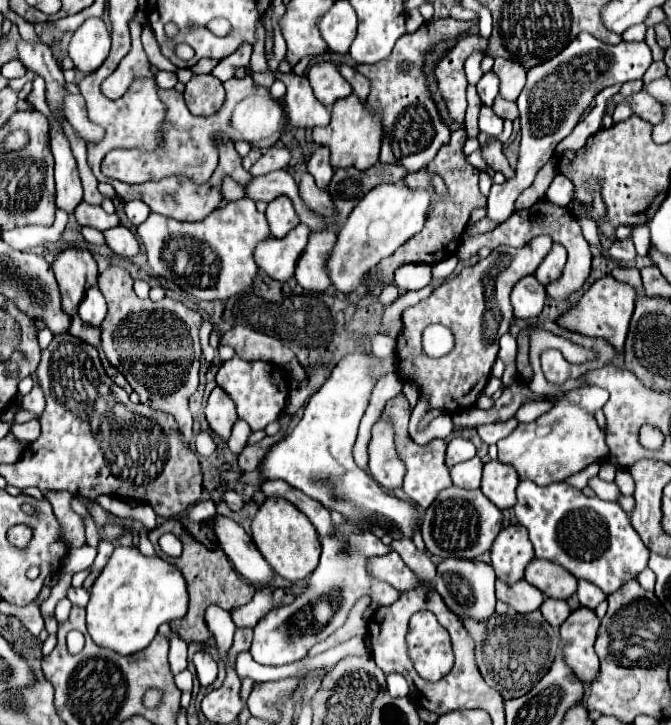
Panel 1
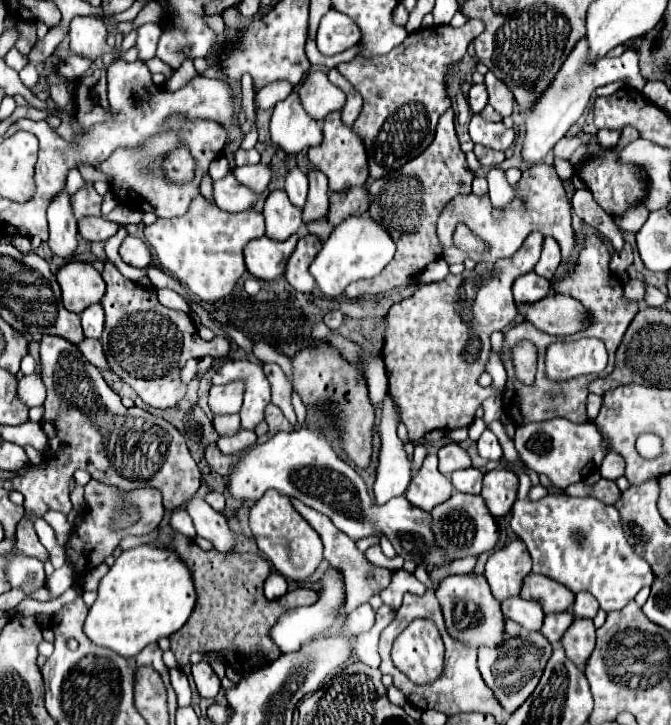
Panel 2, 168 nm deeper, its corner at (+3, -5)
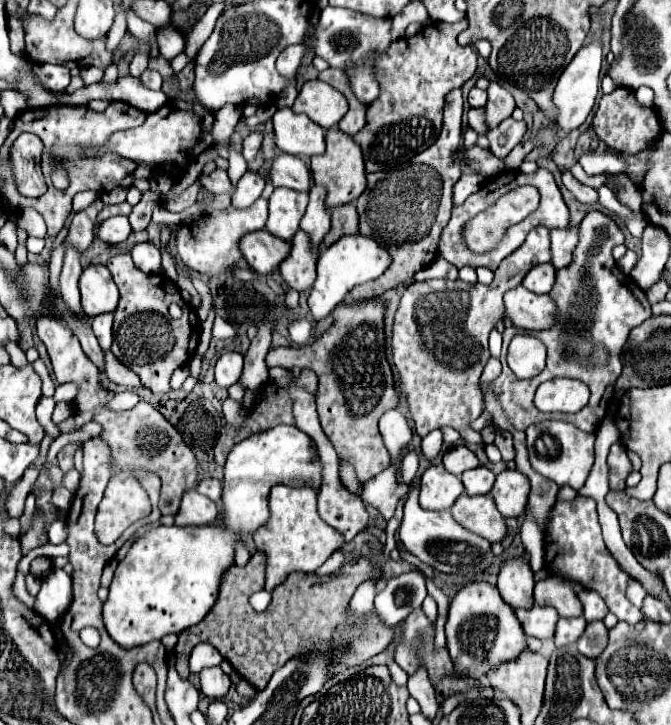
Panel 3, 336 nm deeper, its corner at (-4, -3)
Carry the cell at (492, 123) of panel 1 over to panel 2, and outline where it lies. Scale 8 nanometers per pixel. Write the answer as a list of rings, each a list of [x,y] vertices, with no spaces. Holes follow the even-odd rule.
[[[474,115],[470,121],[470,137],[474,143],[482,143],[496,151],[506,151],[514,141],[514,131],[506,129],[504,123],[490,123],[480,115]]]

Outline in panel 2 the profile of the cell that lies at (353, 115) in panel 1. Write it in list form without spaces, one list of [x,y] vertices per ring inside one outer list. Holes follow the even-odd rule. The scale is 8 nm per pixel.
[[[332,111],[330,115],[326,115],[324,141],[318,147],[308,149],[308,159],[316,169],[326,173],[332,191],[344,191],[346,187],[364,185],[368,181],[368,157],[366,157],[364,141],[358,137],[358,133],[352,131],[352,127],[342,123],[340,111]]]

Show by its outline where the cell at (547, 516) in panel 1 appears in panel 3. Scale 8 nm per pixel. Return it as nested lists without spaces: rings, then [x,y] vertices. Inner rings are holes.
[[[575,497],[573,501],[557,501],[551,509],[547,527],[545,527],[545,563],[551,571],[561,573],[563,577],[581,583],[587,589],[597,591],[609,611],[629,625],[637,625],[643,617],[643,613],[629,603],[625,597],[627,581],[631,579],[613,559],[613,555],[605,549],[603,537],[601,537],[601,525],[597,521],[597,509],[595,501],[591,497]]]

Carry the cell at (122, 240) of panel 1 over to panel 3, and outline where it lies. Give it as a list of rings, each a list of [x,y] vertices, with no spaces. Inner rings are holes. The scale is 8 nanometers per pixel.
[[[137,243],[131,249],[133,263],[147,275],[161,273],[161,251],[153,243]]]

